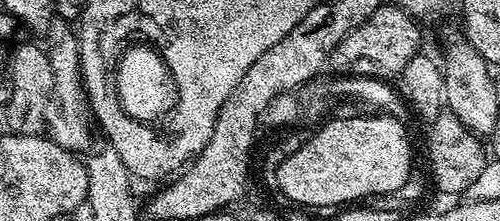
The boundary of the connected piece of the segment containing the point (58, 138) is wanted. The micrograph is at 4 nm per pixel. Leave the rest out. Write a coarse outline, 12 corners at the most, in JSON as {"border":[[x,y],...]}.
{"border":[[70,21],[47,33],[54,86],[44,127],[81,154],[93,140],[81,42]]}

